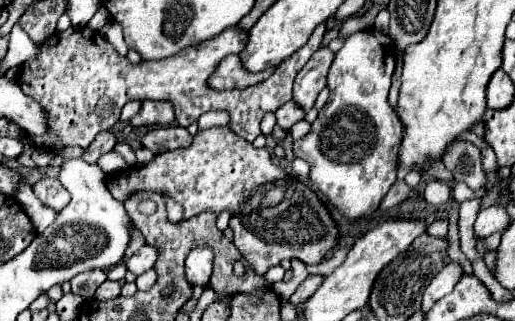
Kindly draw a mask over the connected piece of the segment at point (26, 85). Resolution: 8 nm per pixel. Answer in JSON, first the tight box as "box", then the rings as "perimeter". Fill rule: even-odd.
{"box":[17,22,327,150],"perimeter":[[[327,22],[319,24],[307,44],[291,54],[287,62],[281,62],[281,66],[275,68],[273,76],[269,76],[267,80],[245,90],[237,88],[223,92],[211,90],[207,86],[207,78],[217,68],[219,60],[245,48],[247,32],[237,30],[237,26],[223,30],[217,38],[187,46],[175,56],[163,58],[159,62],[139,62],[137,66],[129,64],[125,56],[119,56],[107,42],[107,38],[101,32],[91,30],[89,26],[71,26],[71,30],[55,32],[39,46],[39,58],[21,66],[17,78],[21,90],[35,102],[39,102],[39,106],[43,106],[43,112],[47,114],[49,132],[43,134],[43,138],[31,138],[31,142],[35,144],[35,148],[43,150],[67,146],[87,148],[99,132],[109,130],[119,120],[119,112],[129,100],[167,100],[173,104],[175,122],[185,128],[197,122],[203,112],[227,110],[231,114],[231,130],[247,142],[253,142],[261,134],[261,118],[267,112],[279,110],[279,106],[291,100],[293,80],[303,64],[309,60],[309,56],[319,48],[325,30]]]}

